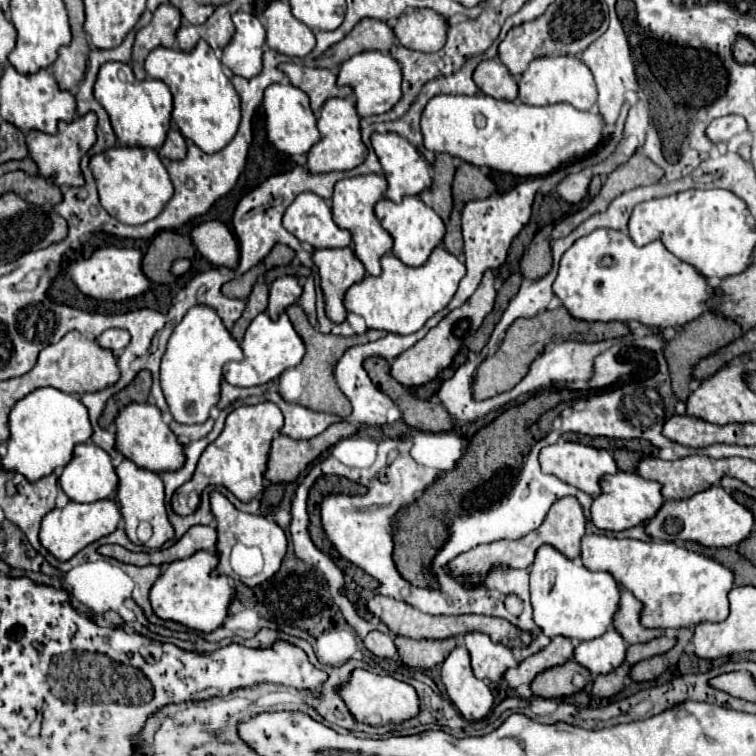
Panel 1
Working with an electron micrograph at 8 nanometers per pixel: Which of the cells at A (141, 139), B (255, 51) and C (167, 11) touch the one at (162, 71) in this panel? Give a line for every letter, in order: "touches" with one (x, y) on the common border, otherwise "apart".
A: touches (170, 92)
B: touches (223, 65)
C: touches (148, 54)

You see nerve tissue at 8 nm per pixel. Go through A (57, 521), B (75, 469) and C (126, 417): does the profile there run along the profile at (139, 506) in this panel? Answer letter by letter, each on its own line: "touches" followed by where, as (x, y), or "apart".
A: touches (119, 507)
B: touches (118, 481)
C: touches (140, 466)

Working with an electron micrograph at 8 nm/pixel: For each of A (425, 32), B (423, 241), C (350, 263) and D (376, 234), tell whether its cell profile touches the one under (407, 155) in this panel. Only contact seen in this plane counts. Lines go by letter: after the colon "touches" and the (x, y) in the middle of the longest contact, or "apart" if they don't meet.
A: apart
B: touches (401, 200)
C: apart
D: touches (386, 182)

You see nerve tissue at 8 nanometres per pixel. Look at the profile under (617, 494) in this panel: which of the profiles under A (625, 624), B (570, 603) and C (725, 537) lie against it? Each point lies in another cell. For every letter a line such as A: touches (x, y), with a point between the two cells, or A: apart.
A: apart
B: apart
C: touches (655, 514)

